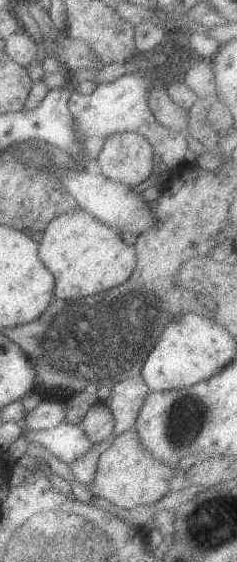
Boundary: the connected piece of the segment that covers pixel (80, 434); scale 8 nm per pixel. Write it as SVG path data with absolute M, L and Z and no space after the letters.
M65 421L52 429L29 430L24 439L28 443L44 446L54 457L68 465L84 457L94 445L88 440L82 427L67 424Z

